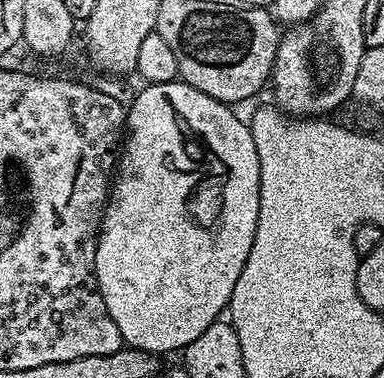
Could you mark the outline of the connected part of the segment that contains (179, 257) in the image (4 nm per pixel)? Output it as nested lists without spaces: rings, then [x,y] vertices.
[[[177,81],[175,83],[150,83],[141,86],[136,100],[126,107],[126,138],[118,155],[118,166],[114,171],[114,182],[110,187],[108,204],[104,207],[104,220],[100,222],[100,233],[96,237],[96,256],[94,269],[98,289],[102,293],[102,301],[106,301],[106,309],[118,325],[118,333],[122,333],[125,344],[138,351],[183,352],[184,348],[203,333],[210,324],[217,322],[220,315],[225,314],[231,304],[234,285],[238,285],[238,277],[246,265],[246,257],[250,257],[250,245],[254,245],[254,229],[258,225],[258,205],[260,204],[260,162],[258,149],[254,145],[252,128],[235,115],[233,108],[227,103],[220,103],[214,97],[206,97],[190,84]]]

